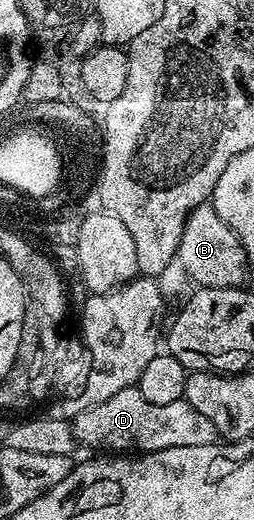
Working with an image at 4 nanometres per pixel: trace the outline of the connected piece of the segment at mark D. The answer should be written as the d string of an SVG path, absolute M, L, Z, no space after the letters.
M136 386L118 390L114 398L106 398L106 402L98 402L98 406L82 410L82 414L71 421L71 426L81 445L105 448L108 454L143 454L174 446L210 446L218 440L214 422L198 414L198 410L194 410L194 406L190 406L187 400L166 402L166 406L158 406L154 402L146 402Z

